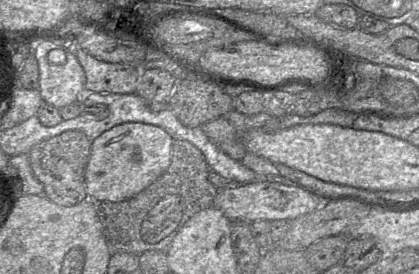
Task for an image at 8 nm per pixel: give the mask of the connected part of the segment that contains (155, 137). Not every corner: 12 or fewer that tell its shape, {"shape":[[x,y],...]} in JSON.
{"shape":[[125,122],[92,141],[88,199],[121,202],[169,167],[160,127]]}

